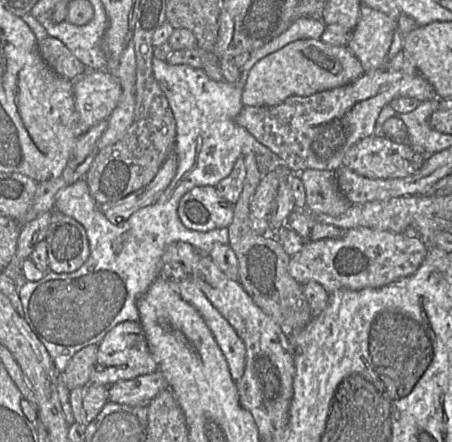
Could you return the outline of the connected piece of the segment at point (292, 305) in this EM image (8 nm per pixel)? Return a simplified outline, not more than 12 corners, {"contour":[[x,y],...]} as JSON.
{"contour":[[256,155],[228,226],[238,281],[286,336],[314,317],[291,255],[258,234],[250,202]]}

